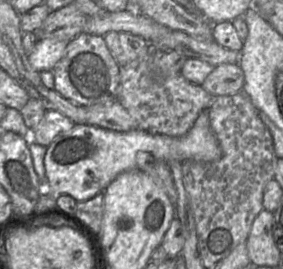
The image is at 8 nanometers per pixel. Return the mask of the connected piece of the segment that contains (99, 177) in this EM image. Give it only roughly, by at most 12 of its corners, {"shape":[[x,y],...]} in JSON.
{"shape":[[203,110],[183,136],[77,124],[46,148],[49,191],[92,199],[138,152],[222,156]]}

